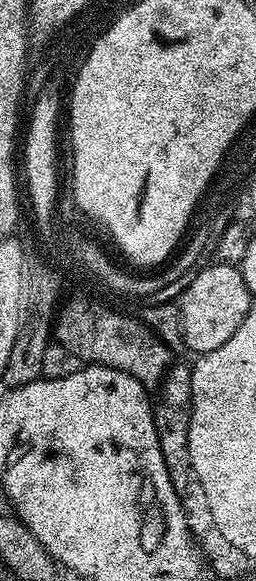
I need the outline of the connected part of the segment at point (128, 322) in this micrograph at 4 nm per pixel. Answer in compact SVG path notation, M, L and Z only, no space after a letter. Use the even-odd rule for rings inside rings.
M81 299L62 304L54 320L53 337L56 344L83 363L131 373L149 391L160 386L173 363L172 352L140 318L129 317Z

